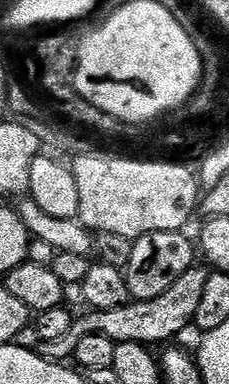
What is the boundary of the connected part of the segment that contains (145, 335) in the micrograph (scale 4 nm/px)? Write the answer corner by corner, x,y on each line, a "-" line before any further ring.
195,266
189,268
184,274
180,274
180,278
176,278
176,282
172,282
172,286
168,290
164,290
164,294
160,294
160,298
136,300
120,306
120,310
87,311
85,313
87,316
79,315
75,319
72,330
68,330
68,334
63,334
61,338
55,338
53,342
39,340
36,330
31,326
19,334
17,343
24,348
36,349
38,355
45,358
45,360
55,362
69,361
73,357
76,346
80,343
80,338
88,338
88,334
104,334
108,338
112,338
115,344
136,342
147,346
162,343
162,345
165,345
170,342
165,342
165,340
180,335
186,327
189,329
193,325
198,304
202,300
204,286
208,283
210,277
210,272
205,267
202,267
203,269
201,267

